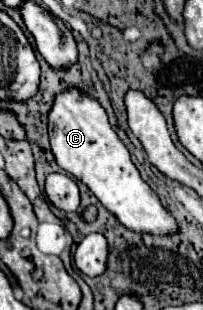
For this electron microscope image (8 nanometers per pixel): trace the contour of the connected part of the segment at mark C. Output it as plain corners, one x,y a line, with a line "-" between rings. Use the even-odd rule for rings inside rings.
78,88
58,94
54,108
50,110
48,134
58,166
84,182
124,228
152,236
170,236
180,232
176,218
160,204
160,198
142,180
138,168
130,160
128,148
112,130
104,108
94,98
82,94

